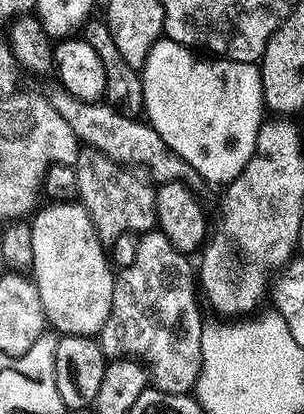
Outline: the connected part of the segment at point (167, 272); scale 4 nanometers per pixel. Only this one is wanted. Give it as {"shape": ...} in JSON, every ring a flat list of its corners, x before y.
{"shape":[[164,233,143,234,138,259,116,273,110,315,98,334,105,357,142,358,150,368,151,384,163,393,191,394,202,371,202,331,206,321,200,318,198,277,193,262,191,265,188,261,189,254,178,252]]}

